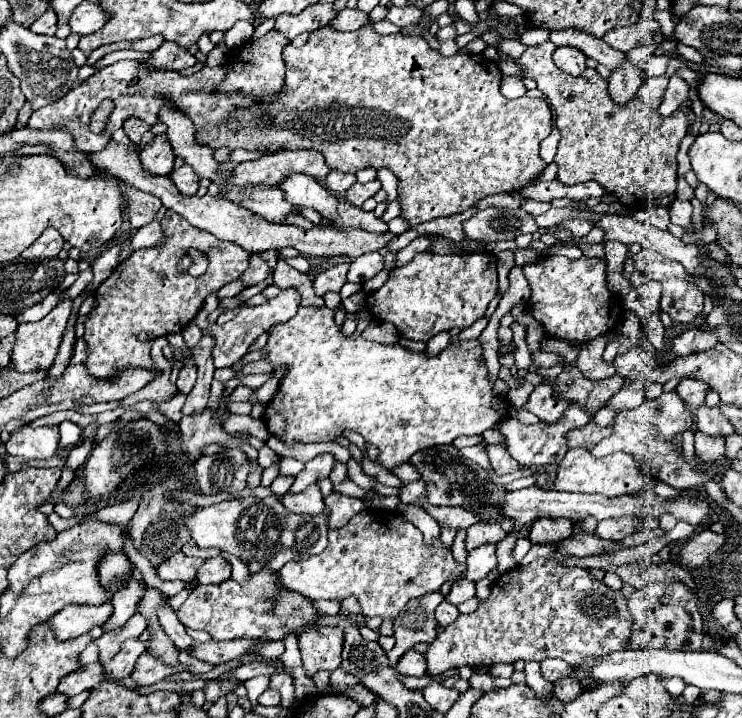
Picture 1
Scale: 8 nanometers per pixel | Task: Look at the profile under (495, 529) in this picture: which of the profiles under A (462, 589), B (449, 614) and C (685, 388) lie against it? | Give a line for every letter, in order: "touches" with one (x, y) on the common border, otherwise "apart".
A: apart
B: apart
C: apart

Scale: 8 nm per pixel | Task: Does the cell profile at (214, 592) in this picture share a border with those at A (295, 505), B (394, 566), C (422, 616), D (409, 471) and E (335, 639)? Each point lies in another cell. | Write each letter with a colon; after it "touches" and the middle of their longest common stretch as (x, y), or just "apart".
A: apart
B: touches (290, 590)
C: apart
D: apart
E: touches (303, 627)

